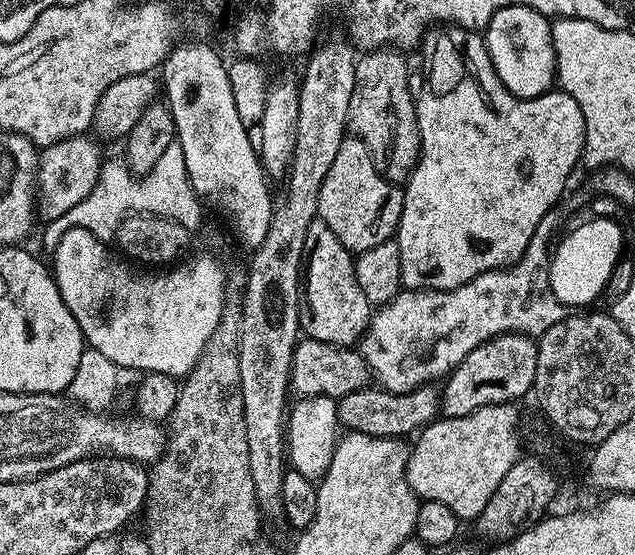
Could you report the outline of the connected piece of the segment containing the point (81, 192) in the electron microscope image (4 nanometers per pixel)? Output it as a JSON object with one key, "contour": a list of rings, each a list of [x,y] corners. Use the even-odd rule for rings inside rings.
{"contour":[[[92,136],[68,137],[54,145],[44,146],[40,150],[37,163],[36,196],[39,198],[39,209],[45,212],[45,217],[53,223],[60,222],[61,218],[71,211],[77,203],[87,199],[99,179],[99,171],[103,164],[101,149]]]}

